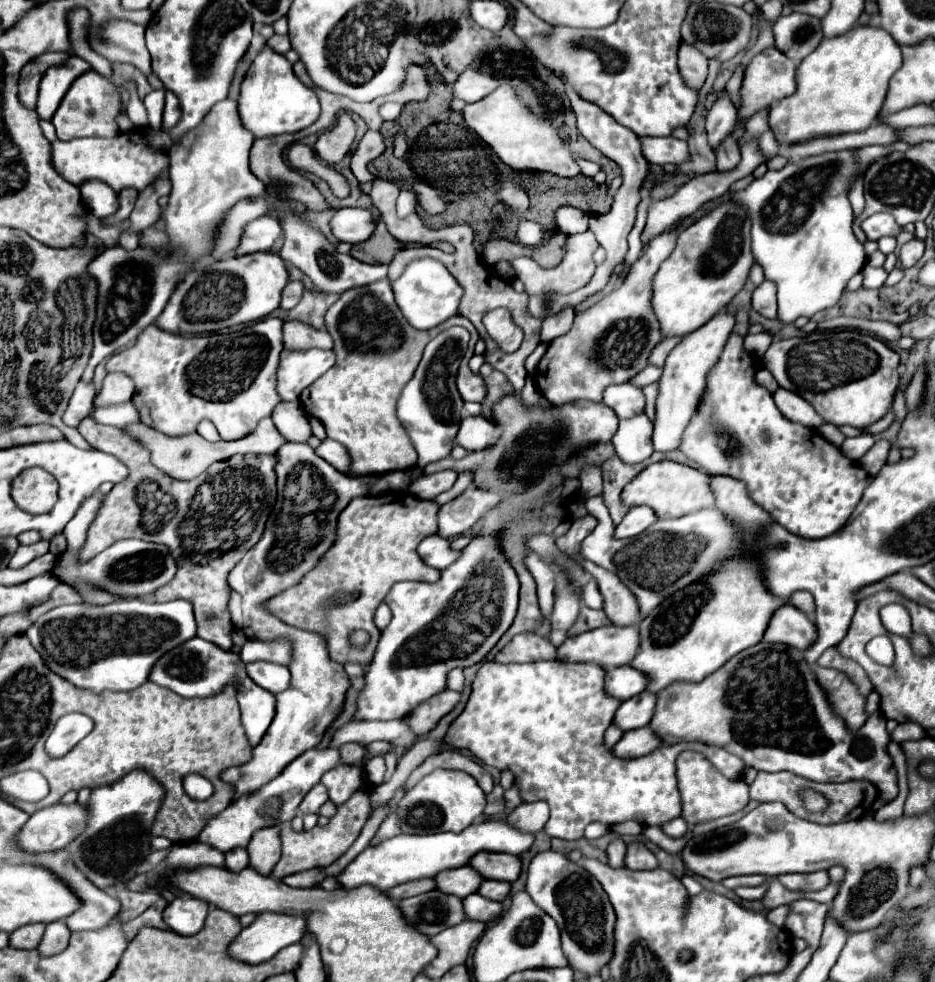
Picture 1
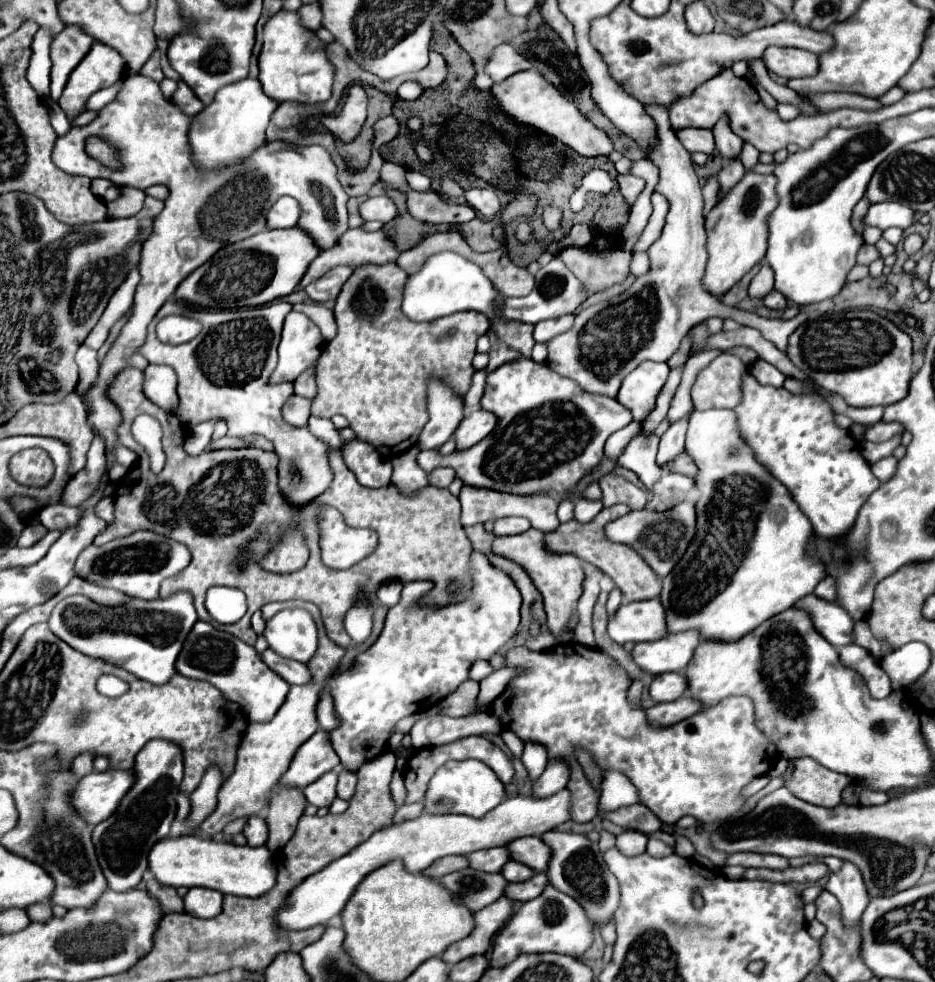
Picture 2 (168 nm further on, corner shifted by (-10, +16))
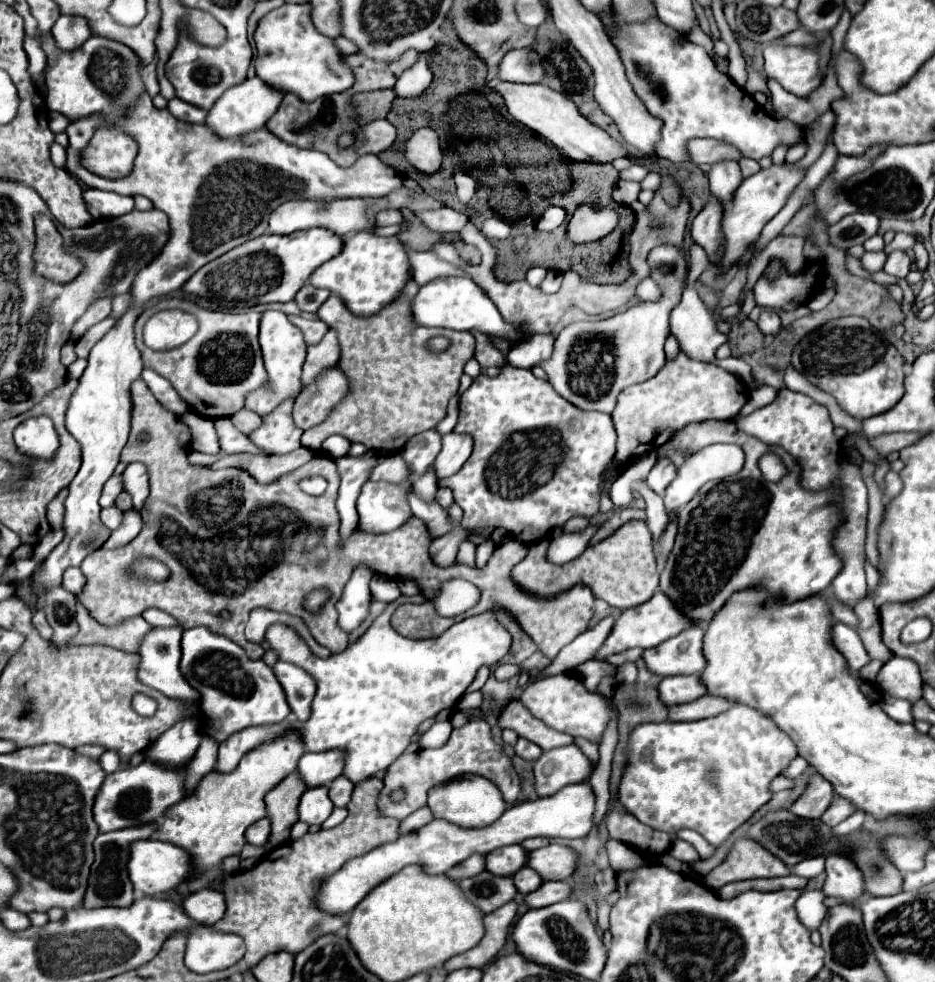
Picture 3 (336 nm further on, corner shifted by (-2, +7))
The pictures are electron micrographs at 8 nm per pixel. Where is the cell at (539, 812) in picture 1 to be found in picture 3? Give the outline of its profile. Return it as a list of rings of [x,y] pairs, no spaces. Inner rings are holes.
[[[576,745],[544,751],[534,763],[536,793],[538,797],[550,797],[564,785],[580,783],[590,777],[592,769],[592,763]]]

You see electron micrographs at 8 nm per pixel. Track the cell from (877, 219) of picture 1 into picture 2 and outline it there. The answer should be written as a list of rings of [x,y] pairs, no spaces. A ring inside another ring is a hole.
[[[882,202],[882,204],[870,204],[864,222],[868,226],[876,226],[880,230],[898,226],[898,228],[908,228],[912,224],[912,208],[896,202]]]

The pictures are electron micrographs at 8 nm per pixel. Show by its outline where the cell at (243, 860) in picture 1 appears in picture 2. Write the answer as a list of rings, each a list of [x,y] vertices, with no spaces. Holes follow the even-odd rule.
[[[252,816],[244,824],[244,836],[248,838],[250,846],[262,846],[268,840],[268,826],[262,816]]]

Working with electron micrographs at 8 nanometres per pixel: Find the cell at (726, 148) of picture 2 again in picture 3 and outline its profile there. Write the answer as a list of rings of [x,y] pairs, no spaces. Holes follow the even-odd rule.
[[[720,161],[712,165],[708,175],[710,175],[710,191],[722,203],[730,201],[732,193],[744,179],[736,161]]]

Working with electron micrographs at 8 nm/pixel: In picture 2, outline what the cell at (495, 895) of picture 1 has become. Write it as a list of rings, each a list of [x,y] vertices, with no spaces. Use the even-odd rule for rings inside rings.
[[[510,860],[510,862],[504,866],[504,870],[502,870],[502,876],[504,876],[508,882],[524,882],[524,880],[532,878],[534,874],[536,874],[536,870],[528,868],[528,866],[520,864],[520,862],[514,862],[514,860]]]

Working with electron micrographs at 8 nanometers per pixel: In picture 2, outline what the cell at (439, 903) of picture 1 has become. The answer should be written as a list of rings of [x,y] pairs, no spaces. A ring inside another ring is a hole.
[[[474,868],[452,872],[440,878],[440,882],[452,892],[458,902],[468,906],[472,912],[496,902],[508,886],[508,880],[504,880],[502,874],[490,874]]]

